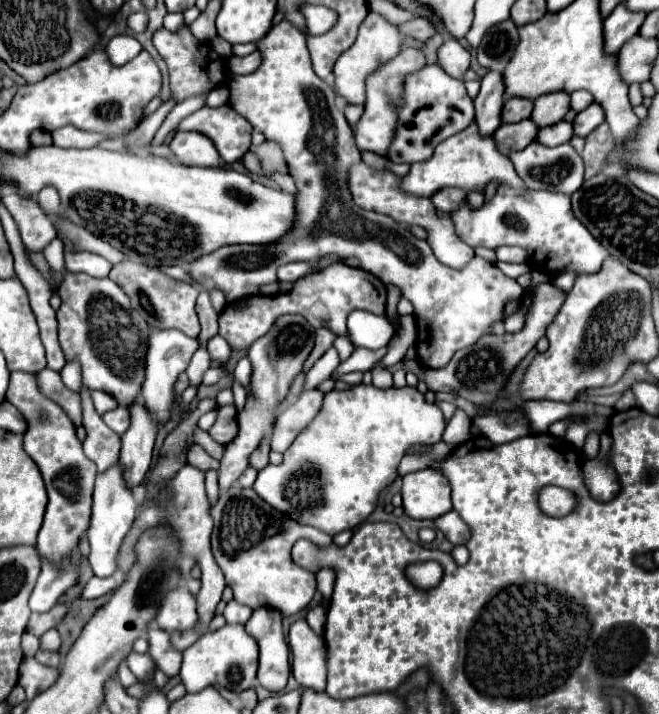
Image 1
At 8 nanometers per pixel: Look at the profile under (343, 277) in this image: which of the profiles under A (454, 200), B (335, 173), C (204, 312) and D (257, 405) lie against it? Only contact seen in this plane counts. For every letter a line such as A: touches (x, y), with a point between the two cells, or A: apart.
A: apart
B: touches (374, 276)
C: touches (218, 323)
D: touches (276, 321)

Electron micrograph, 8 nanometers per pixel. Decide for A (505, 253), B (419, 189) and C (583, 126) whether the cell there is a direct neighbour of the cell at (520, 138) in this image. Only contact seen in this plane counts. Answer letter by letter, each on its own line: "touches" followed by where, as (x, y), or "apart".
A: apart
B: touches (497, 148)
C: apart

